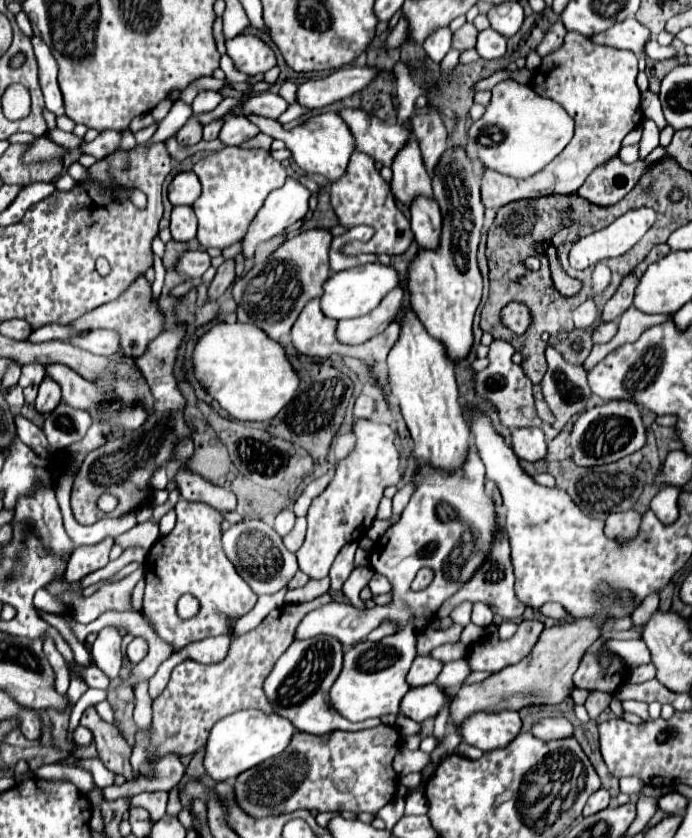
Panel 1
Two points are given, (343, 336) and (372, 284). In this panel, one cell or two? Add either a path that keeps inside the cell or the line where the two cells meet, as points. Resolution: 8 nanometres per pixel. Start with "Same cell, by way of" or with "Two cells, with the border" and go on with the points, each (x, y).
Two cells, with the border (337, 321), (359, 318), (369, 314), (380, 305), (380, 302), (384, 301), (384, 298), (392, 290), (399, 288)

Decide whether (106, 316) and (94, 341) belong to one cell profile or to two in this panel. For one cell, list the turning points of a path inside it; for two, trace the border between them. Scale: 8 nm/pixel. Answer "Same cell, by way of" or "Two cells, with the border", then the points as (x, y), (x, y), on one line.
Two cells, with the border (84, 333), (94, 330), (111, 330), (117, 332), (119, 334), (119, 343), (123, 355)

